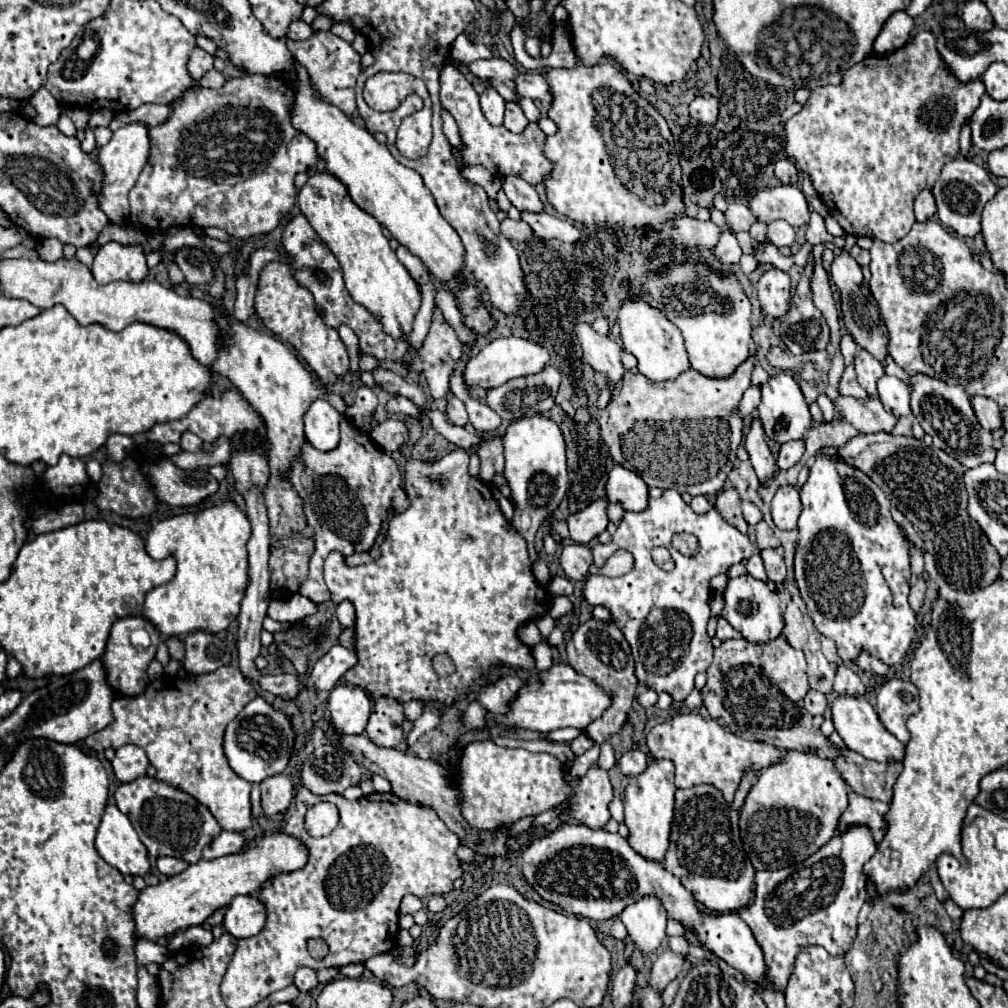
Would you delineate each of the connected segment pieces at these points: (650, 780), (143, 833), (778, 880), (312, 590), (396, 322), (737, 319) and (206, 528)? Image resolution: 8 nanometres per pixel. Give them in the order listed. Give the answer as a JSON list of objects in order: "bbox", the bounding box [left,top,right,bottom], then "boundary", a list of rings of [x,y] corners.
[{"bbox":[621,760,673,862],"boundary":[[[655,760],[647,766],[647,770],[639,776],[627,776],[621,782],[621,800],[625,806],[625,824],[629,828],[627,842],[629,846],[647,860],[661,862],[669,848],[669,832],[673,822],[673,762],[671,760]]]},{"bbox":[115,774,221,864],"boundary":[[[147,774],[139,776],[133,782],[119,784],[115,790],[115,804],[123,814],[129,816],[135,832],[139,834],[149,856],[153,858],[175,856],[189,864],[195,864],[201,860],[201,850],[209,846],[213,838],[221,832],[221,826],[207,806],[197,802],[187,792]]]},{"bbox":[739,826,875,992],"boundary":[[[867,826],[835,834],[823,848],[801,864],[755,874],[755,900],[739,910],[763,950],[767,978],[783,992],[797,954],[807,946],[823,946],[833,956],[845,956],[857,934],[857,914],[867,900],[863,864],[871,860],[875,842]]]},{"bbox":[287,420,409,604],"boundary":[[[341,420],[341,442],[331,452],[319,452],[311,444],[305,444],[301,456],[295,460],[287,478],[303,498],[303,510],[309,524],[315,528],[315,552],[309,560],[309,576],[301,584],[299,594],[321,604],[329,600],[329,590],[323,580],[323,562],[329,552],[355,554],[369,552],[375,538],[381,532],[383,520],[389,510],[407,510],[409,500],[401,486],[401,472],[395,460],[373,444],[371,436],[355,430],[353,424]]]},{"bbox":[297,172,421,338],"boundary":[[[315,172],[309,176],[297,194],[297,204],[313,230],[339,260],[351,298],[375,314],[387,334],[393,338],[407,336],[421,306],[421,292],[407,268],[397,260],[389,240],[381,232],[379,222],[363,212],[351,200],[345,184],[329,172]]]},{"bbox":[639,264,751,378],"boundary":[[[675,264],[663,274],[649,278],[645,288],[639,290],[653,308],[659,308],[681,330],[691,368],[699,374],[725,378],[749,358],[751,304],[733,274],[719,276],[701,264]]]},{"bbox":[143,500,251,636],"boundary":[[[231,500],[161,520],[147,534],[145,546],[155,560],[173,554],[177,560],[177,574],[173,582],[157,586],[147,594],[143,616],[151,620],[163,636],[185,636],[195,630],[227,630],[231,620],[237,618],[241,598],[249,586],[249,536],[251,524]]]}]

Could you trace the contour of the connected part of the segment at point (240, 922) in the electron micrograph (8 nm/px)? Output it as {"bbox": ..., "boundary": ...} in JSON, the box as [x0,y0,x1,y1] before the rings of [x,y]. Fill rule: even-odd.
{"bbox":[223,896,265,938],"boundary":[[[237,896],[227,906],[223,928],[235,938],[249,938],[265,926],[265,906],[253,896]]]}

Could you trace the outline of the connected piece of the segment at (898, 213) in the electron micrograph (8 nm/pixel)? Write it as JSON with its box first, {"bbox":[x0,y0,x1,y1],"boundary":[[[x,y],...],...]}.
{"bbox":[785,32,985,242],"boundary":[[[919,32],[915,38],[911,38],[903,48],[899,48],[891,56],[883,56],[883,58],[867,56],[861,64],[855,64],[853,68],[849,68],[849,72],[845,72],[841,84],[837,84],[837,86],[831,86],[829,84],[829,86],[815,88],[811,92],[811,98],[801,108],[801,112],[797,112],[795,116],[791,116],[785,122],[785,132],[787,132],[787,146],[785,146],[785,150],[787,150],[789,158],[795,160],[795,164],[799,166],[799,170],[803,170],[809,176],[813,188],[823,198],[823,202],[829,208],[831,216],[839,222],[839,226],[847,234],[853,234],[853,236],[869,236],[869,238],[877,238],[877,240],[883,240],[883,242],[897,242],[915,224],[915,214],[913,214],[913,200],[915,200],[915,196],[923,188],[933,188],[933,184],[937,182],[937,176],[941,174],[941,168],[947,162],[951,162],[951,160],[957,158],[957,154],[959,154],[959,132],[961,132],[961,124],[965,120],[969,120],[969,116],[975,112],[975,108],[981,102],[981,96],[983,94],[985,94],[985,86],[983,86],[981,80],[967,82],[967,84],[959,82],[947,70],[945,62],[941,60],[939,52],[935,50],[935,36],[931,32]]]}

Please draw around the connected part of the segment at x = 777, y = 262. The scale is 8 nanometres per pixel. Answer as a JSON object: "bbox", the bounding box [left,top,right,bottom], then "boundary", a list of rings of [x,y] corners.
{"bbox":[769,244,795,270],"boundary":[[[769,244],[769,262],[775,266],[775,268],[781,268],[781,270],[789,270],[789,266],[791,264],[795,264],[795,258],[793,256],[781,256],[779,254],[779,250],[773,246],[773,244]]]}

